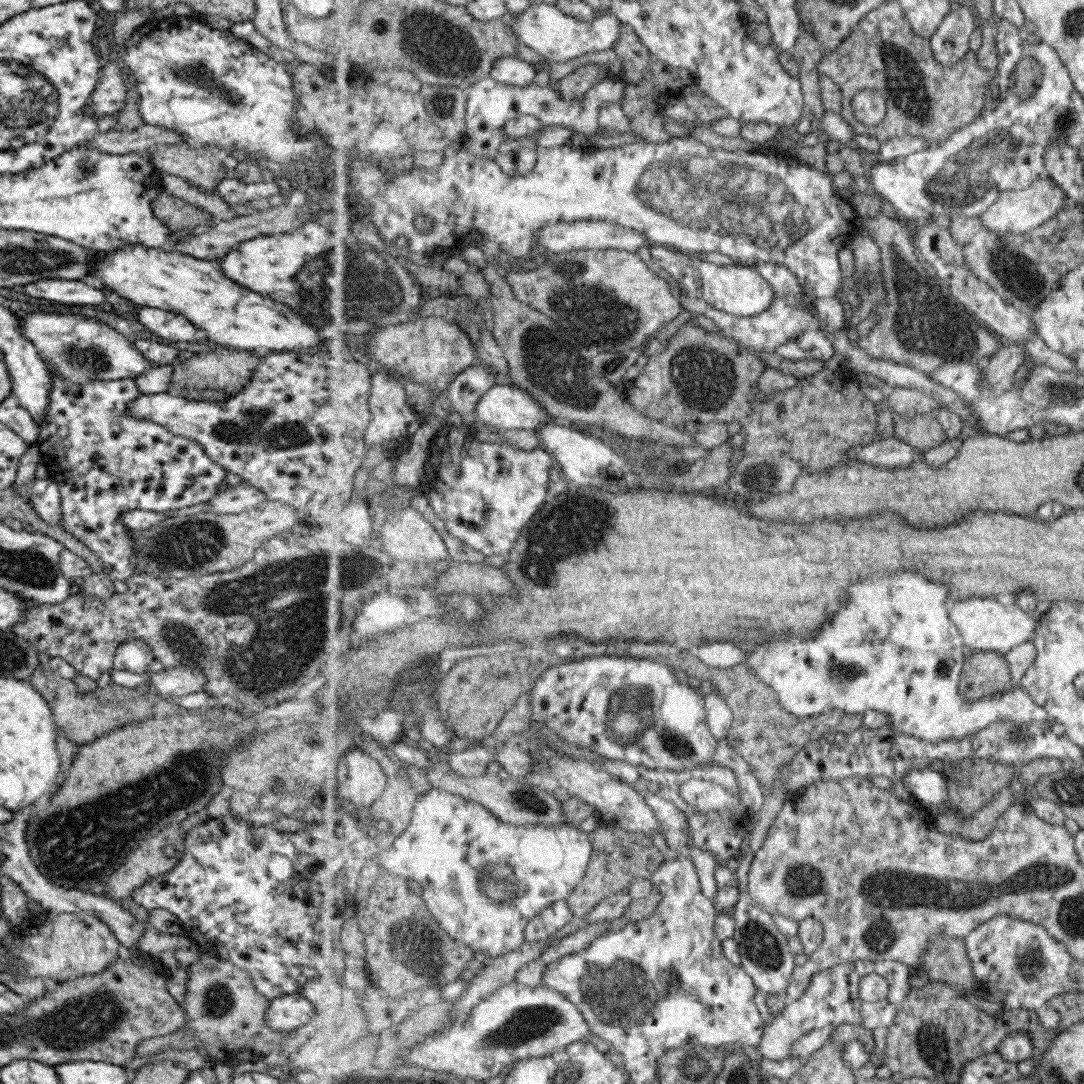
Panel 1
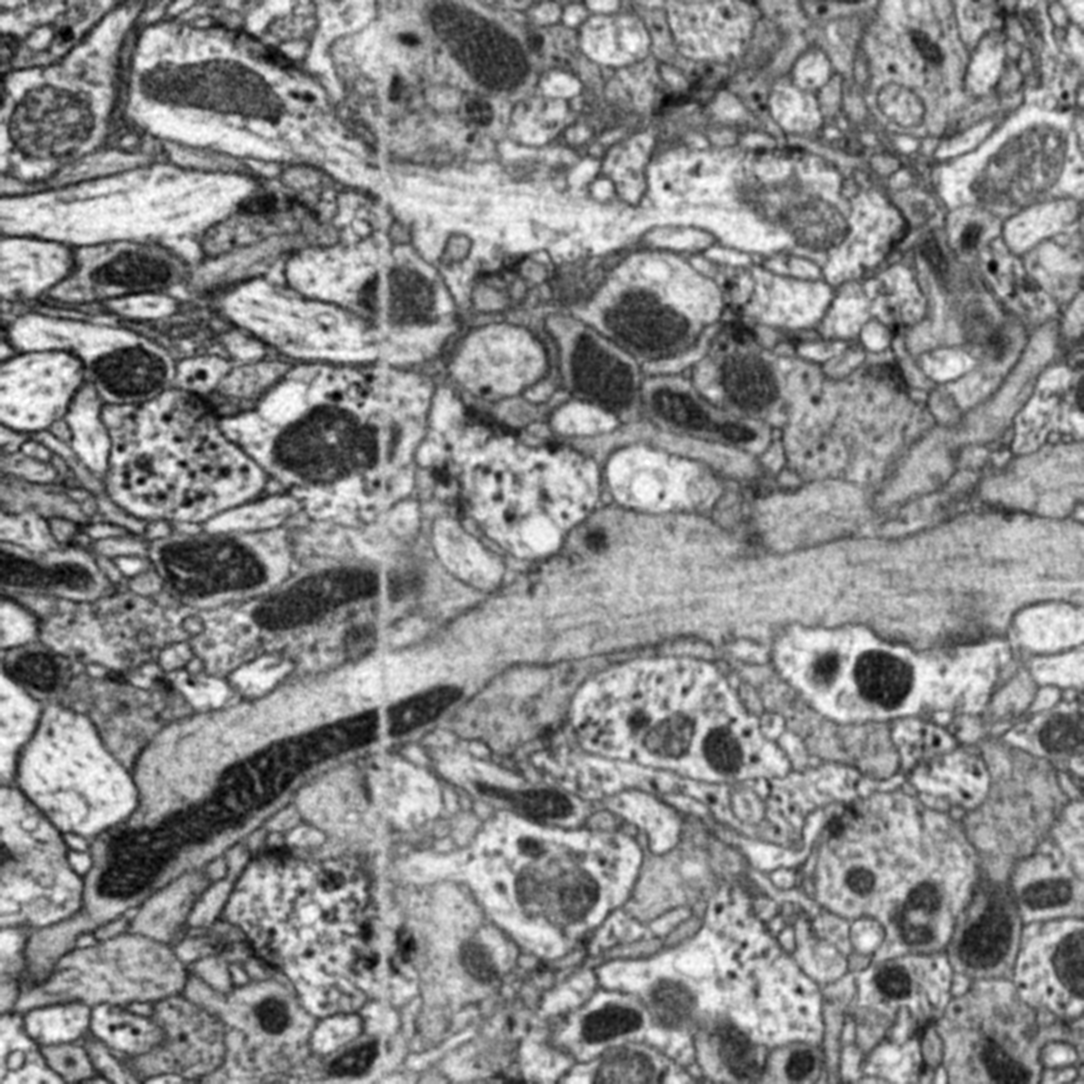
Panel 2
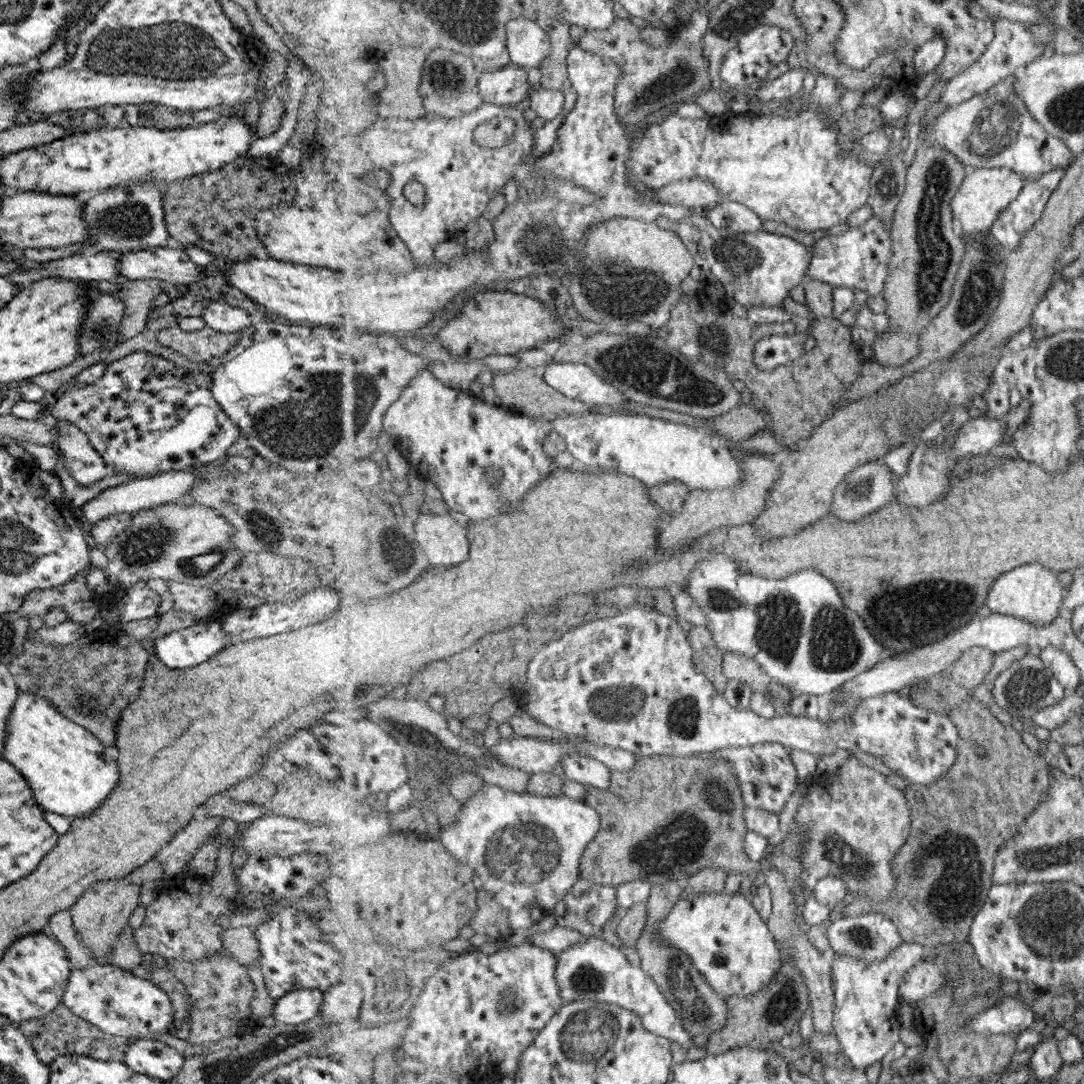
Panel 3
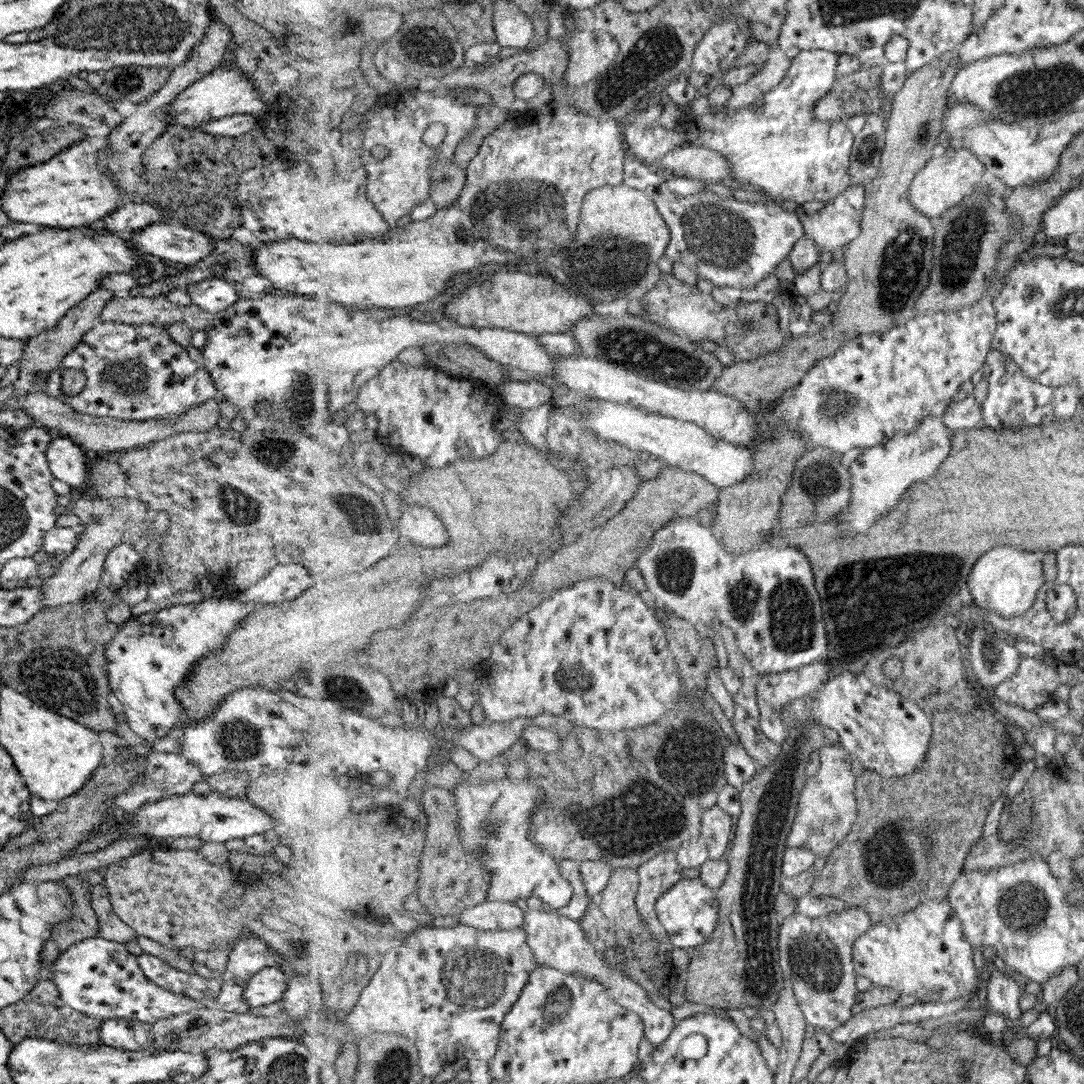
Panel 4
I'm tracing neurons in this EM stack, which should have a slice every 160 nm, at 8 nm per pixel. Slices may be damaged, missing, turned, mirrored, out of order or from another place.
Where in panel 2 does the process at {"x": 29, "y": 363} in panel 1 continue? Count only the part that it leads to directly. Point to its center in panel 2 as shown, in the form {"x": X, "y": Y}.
{"x": 90, "y": 443}

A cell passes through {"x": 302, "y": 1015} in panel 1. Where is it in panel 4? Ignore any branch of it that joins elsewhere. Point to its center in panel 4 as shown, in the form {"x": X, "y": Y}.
{"x": 267, "y": 986}

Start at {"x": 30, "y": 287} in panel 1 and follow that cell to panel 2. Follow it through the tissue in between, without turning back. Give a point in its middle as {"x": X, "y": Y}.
{"x": 142, "y": 306}

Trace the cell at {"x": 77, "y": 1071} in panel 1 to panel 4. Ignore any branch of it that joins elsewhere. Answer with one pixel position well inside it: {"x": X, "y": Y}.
{"x": 127, "y": 1034}

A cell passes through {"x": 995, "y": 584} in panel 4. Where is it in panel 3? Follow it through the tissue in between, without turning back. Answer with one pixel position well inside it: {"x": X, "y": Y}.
{"x": 1035, "y": 593}

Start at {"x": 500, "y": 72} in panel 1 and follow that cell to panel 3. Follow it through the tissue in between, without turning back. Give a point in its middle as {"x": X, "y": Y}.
{"x": 530, "y": 45}

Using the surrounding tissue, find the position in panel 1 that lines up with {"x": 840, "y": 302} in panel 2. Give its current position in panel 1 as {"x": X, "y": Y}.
{"x": 795, "y": 298}

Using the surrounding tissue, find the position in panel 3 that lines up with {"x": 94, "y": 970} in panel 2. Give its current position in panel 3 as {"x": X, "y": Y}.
{"x": 60, "y": 933}

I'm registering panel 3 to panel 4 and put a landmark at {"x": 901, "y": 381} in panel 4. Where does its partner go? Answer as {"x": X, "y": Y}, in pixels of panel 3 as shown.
{"x": 928, "y": 401}

